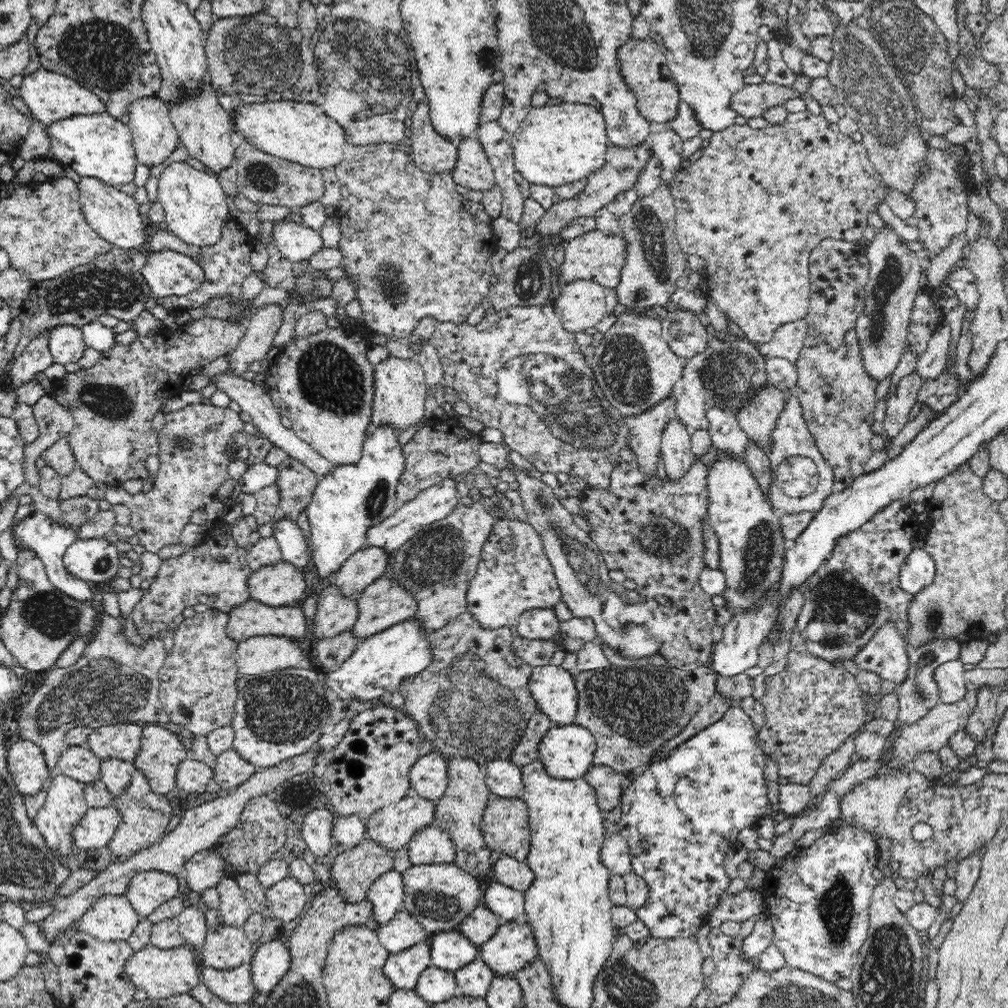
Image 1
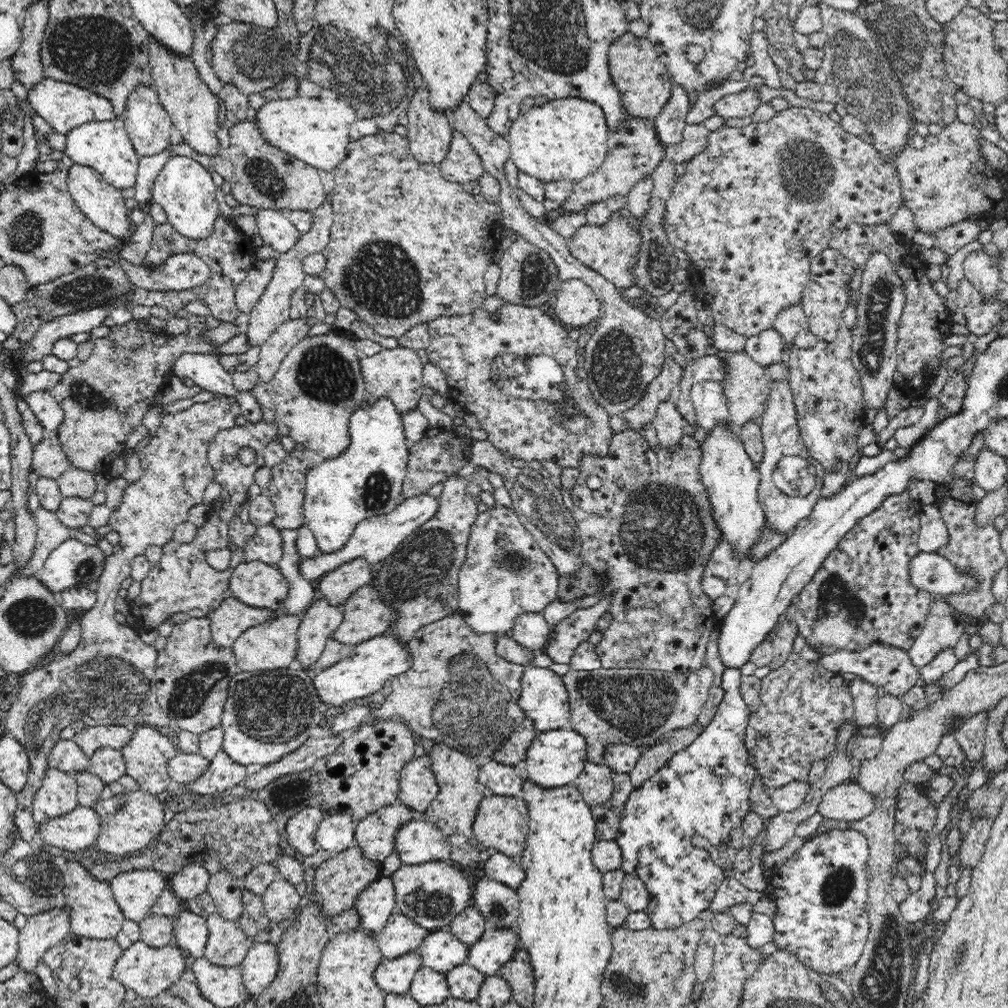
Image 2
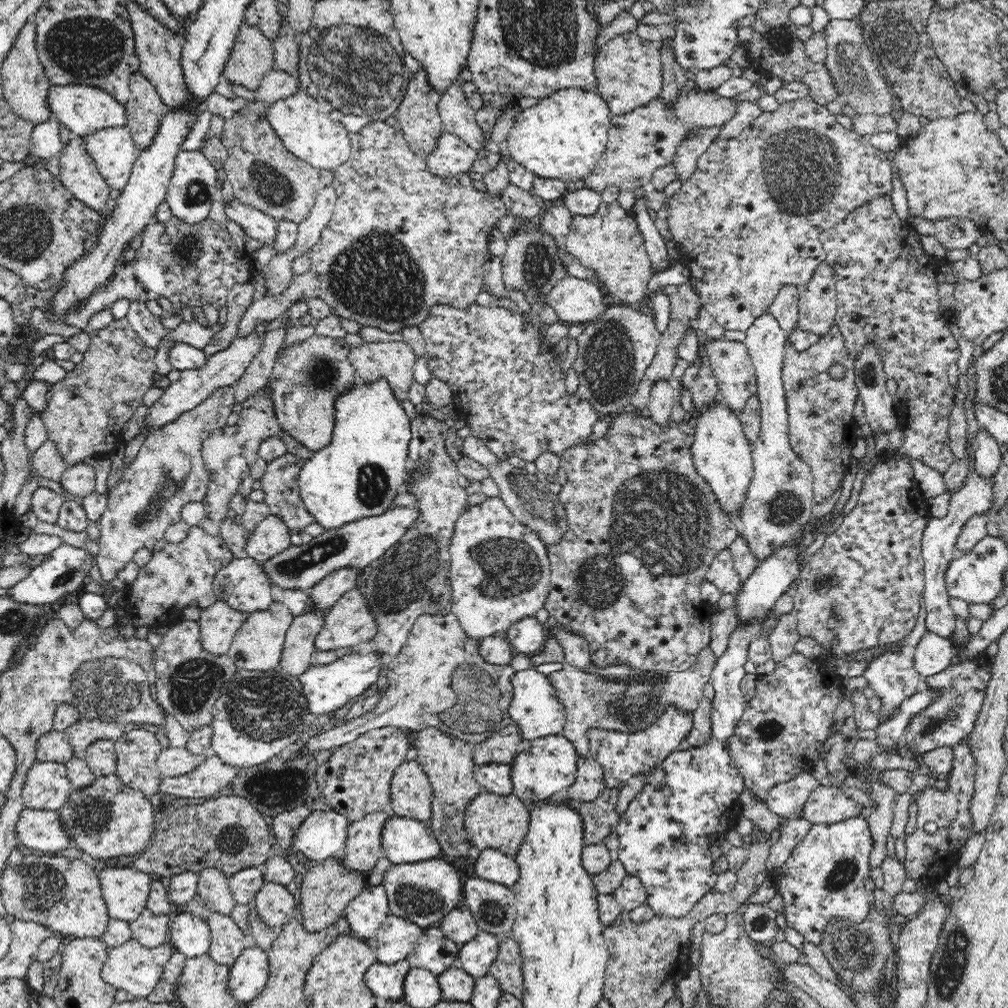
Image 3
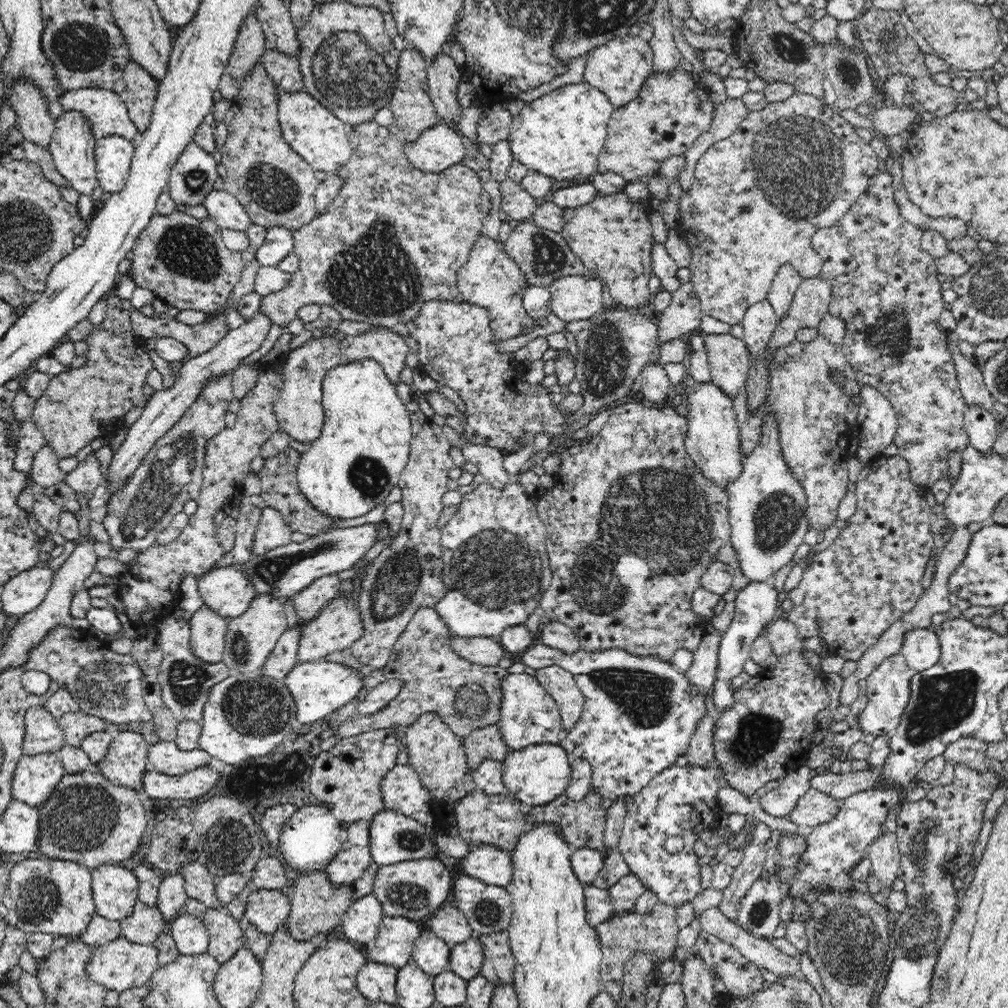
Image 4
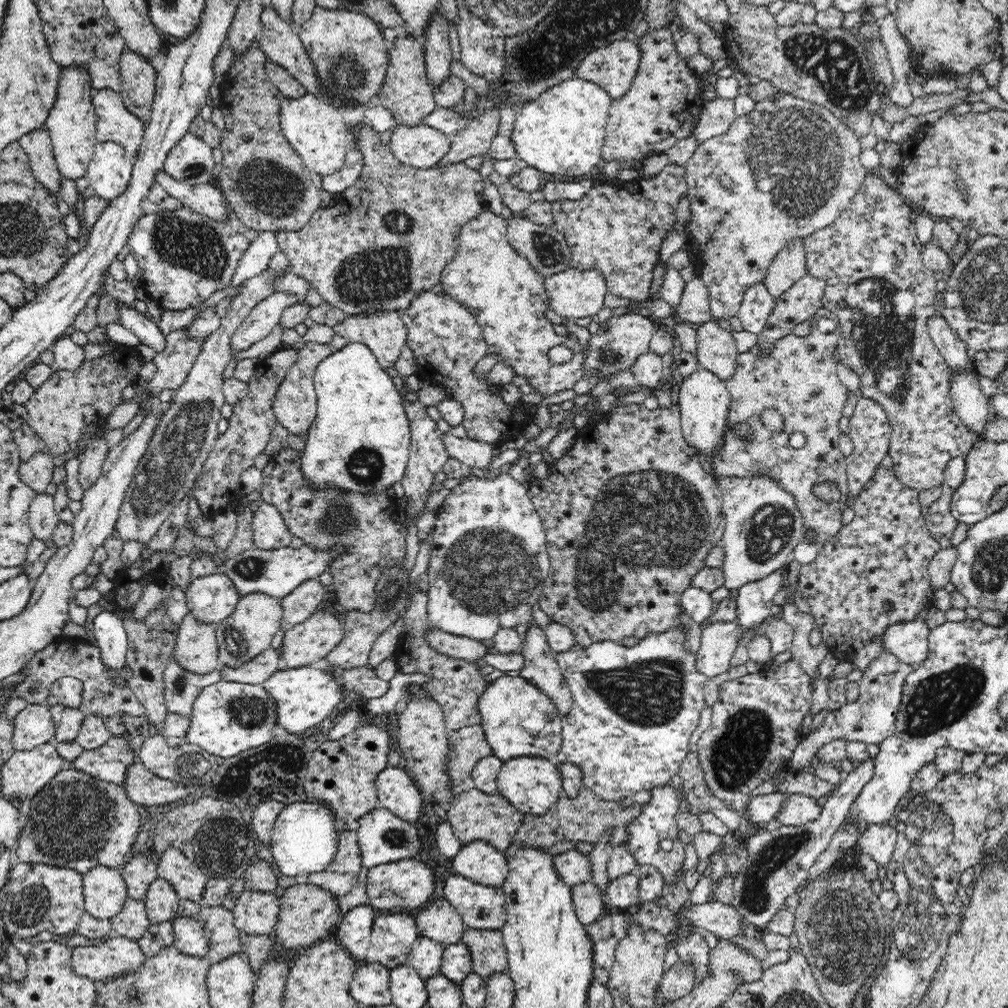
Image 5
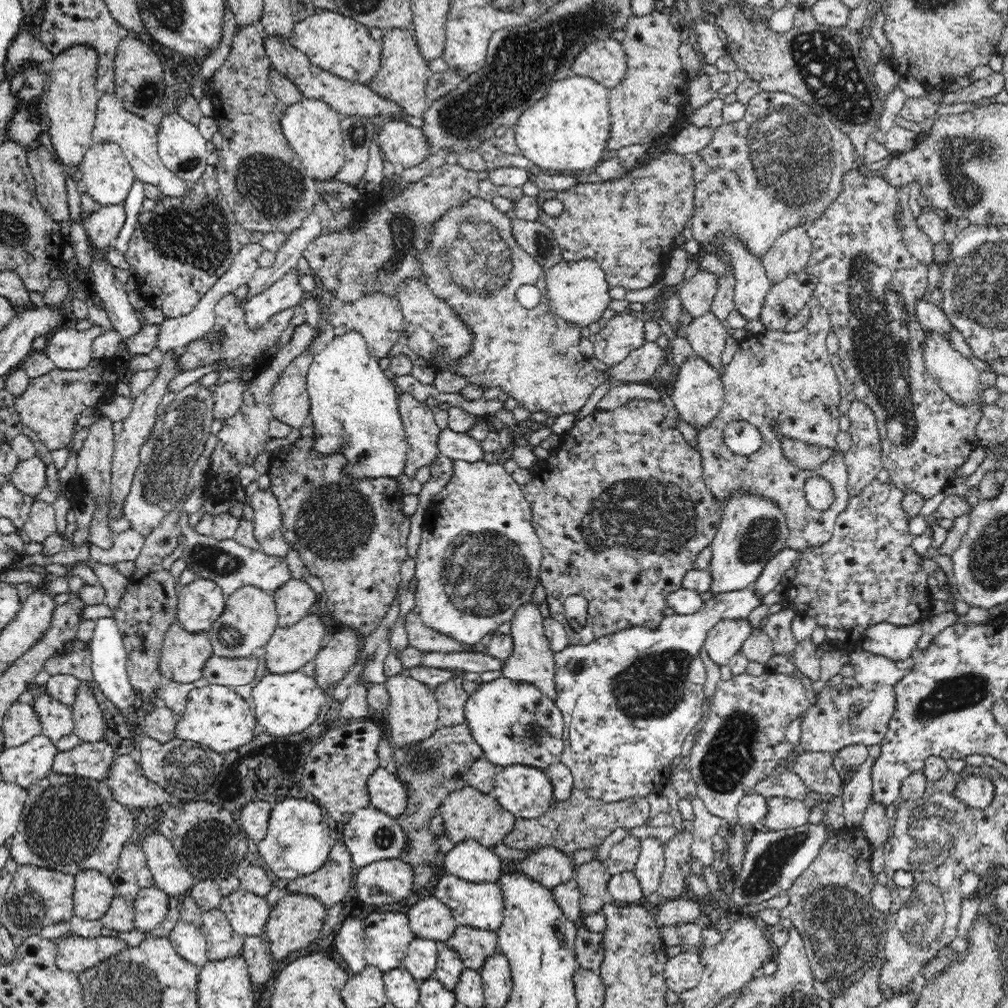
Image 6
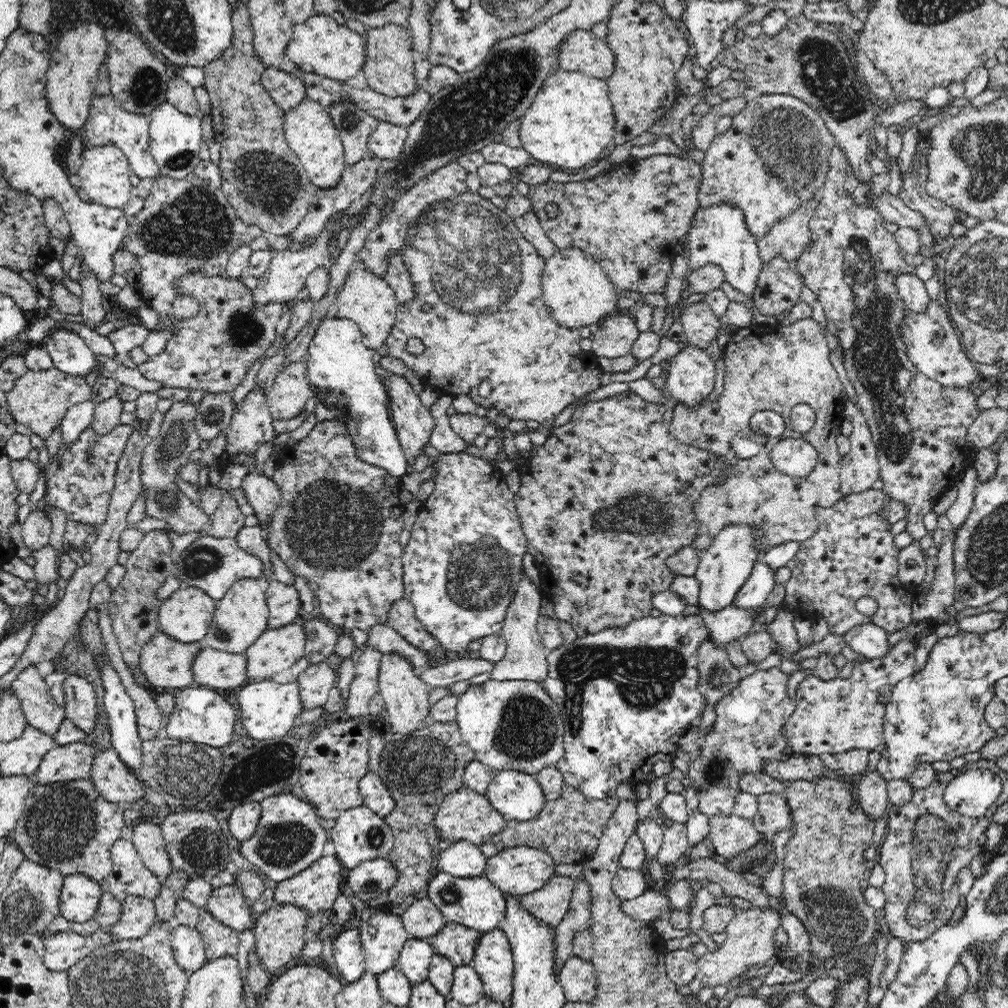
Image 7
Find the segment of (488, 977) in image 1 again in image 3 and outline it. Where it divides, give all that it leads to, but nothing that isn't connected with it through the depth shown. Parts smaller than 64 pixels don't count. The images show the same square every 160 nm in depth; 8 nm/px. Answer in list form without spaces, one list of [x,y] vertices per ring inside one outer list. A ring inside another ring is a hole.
[[[455,965],[439,974],[439,985],[444,1000],[469,1002],[475,987],[475,978]]]

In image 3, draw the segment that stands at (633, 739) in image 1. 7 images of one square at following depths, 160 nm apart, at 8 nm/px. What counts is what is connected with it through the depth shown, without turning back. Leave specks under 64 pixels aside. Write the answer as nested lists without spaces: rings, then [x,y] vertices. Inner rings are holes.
[[[707,647],[702,650],[698,662],[690,670],[658,672],[656,679],[660,677],[661,680],[657,679],[656,683],[652,683],[654,679],[647,678],[647,674],[643,673],[638,681],[628,682],[568,667],[560,672],[552,672],[548,677],[567,716],[561,734],[572,742],[581,757],[589,757],[591,752],[587,734],[590,729],[632,734],[652,726],[670,707],[676,707],[684,713],[692,713],[705,697],[704,689],[706,684],[711,682],[711,672],[716,662],[716,656]]]

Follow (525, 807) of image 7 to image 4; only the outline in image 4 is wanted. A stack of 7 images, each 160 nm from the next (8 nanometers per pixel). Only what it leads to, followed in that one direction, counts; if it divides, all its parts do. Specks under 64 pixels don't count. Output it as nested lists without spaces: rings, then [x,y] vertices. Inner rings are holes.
[[[540,742],[508,753],[503,764],[503,781],[506,793],[514,795],[520,802],[540,806],[548,804],[564,794],[572,778],[572,765],[567,750],[558,742]]]

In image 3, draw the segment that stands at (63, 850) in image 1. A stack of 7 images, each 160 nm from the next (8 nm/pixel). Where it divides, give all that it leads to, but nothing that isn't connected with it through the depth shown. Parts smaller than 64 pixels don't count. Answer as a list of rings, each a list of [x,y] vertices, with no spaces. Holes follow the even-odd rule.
[[[36,762],[22,789],[25,808],[59,811],[73,793],[65,765],[58,762]]]

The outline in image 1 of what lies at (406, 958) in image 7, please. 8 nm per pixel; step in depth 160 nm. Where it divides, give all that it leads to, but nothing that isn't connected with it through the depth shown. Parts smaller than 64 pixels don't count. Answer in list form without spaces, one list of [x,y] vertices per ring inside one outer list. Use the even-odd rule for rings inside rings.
[[[459,930],[442,931],[429,937],[431,964],[456,972],[478,958],[479,947]]]

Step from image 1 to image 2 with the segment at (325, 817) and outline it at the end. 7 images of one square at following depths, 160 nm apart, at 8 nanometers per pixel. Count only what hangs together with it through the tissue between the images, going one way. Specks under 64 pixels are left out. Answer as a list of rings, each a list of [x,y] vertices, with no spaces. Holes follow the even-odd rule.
[[[324,806],[308,807],[290,818],[286,826],[286,838],[293,850],[306,856],[317,852],[320,846],[315,841],[315,832],[326,814]]]

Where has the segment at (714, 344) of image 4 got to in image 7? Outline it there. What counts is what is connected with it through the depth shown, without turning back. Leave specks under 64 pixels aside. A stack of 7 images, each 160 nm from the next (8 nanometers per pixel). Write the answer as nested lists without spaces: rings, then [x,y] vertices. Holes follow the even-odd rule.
[[[705,302],[684,306],[680,321],[687,336],[686,344],[706,351],[717,340],[720,319]]]

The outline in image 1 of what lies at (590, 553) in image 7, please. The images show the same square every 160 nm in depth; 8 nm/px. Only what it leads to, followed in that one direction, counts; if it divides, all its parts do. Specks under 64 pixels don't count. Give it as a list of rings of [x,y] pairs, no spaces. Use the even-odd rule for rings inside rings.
[[[626,446],[624,450],[621,450],[621,457],[617,462],[617,467],[611,474],[610,488],[604,491],[602,489],[588,486],[588,488],[586,488],[586,490],[583,492],[581,504],[581,508],[583,508],[584,512],[589,512],[587,521],[590,522],[590,526],[592,526],[592,532],[589,534],[590,538],[598,545],[599,552],[602,553],[607,567],[610,570],[622,570],[626,578],[634,580],[634,582],[637,584],[637,593],[645,599],[645,602],[626,605],[624,608],[622,608],[619,617],[620,625],[622,625],[624,628],[628,626],[644,625],[647,632],[654,637],[654,639],[660,640],[660,643],[664,645],[662,646],[662,650],[660,650],[660,655],[662,655],[664,651],[666,654],[666,659],[668,659],[670,663],[674,664],[676,668],[680,668],[680,670],[688,670],[688,672],[692,672],[692,670],[696,670],[696,668],[700,666],[711,667],[710,659],[712,658],[713,646],[715,645],[713,639],[716,637],[715,635],[712,635],[712,628],[716,626],[716,609],[712,603],[713,596],[706,594],[706,592],[702,590],[699,583],[699,576],[702,570],[707,567],[706,563],[704,562],[703,555],[702,522],[706,519],[708,510],[708,473],[709,471],[706,469],[706,466],[702,464],[701,461],[696,460],[693,466],[690,467],[690,470],[679,481],[674,482],[667,479],[666,483],[663,484],[658,479],[657,475],[654,475],[653,477],[646,477],[646,475],[644,475],[644,473],[638,469],[636,455],[634,455],[632,449]]]

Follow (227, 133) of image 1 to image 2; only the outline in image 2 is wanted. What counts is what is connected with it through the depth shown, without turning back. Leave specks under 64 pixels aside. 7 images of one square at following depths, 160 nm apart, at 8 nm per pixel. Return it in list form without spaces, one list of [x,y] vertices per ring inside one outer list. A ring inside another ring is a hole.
[[[149,36],[149,59],[153,70],[154,89],[176,130],[182,135],[183,142],[192,147],[196,153],[210,159],[224,154],[225,150],[218,141],[218,129],[221,127],[218,121],[220,100],[202,80],[193,60],[190,57],[170,53],[152,36]]]

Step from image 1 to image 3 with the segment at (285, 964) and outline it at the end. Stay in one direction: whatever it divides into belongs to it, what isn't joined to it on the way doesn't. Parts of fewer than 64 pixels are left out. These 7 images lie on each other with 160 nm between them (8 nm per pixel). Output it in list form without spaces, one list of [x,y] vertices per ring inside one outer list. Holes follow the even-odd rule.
[[[258,946],[245,948],[230,966],[229,991],[245,1006],[264,990],[269,968],[266,950]]]

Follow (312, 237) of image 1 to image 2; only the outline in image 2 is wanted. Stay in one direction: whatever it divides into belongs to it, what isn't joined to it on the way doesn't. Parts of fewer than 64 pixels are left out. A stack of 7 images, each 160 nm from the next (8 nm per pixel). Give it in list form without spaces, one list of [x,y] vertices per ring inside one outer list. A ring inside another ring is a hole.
[[[264,209],[256,216],[258,234],[264,244],[271,246],[279,254],[288,252],[304,236],[296,229],[287,214],[274,209]]]

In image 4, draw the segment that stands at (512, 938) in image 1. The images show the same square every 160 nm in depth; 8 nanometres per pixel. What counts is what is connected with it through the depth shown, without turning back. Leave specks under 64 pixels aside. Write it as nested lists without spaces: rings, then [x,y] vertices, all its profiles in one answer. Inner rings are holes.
[[[474,935],[451,949],[448,969],[469,981],[481,974],[483,960],[483,944],[479,937]]]

